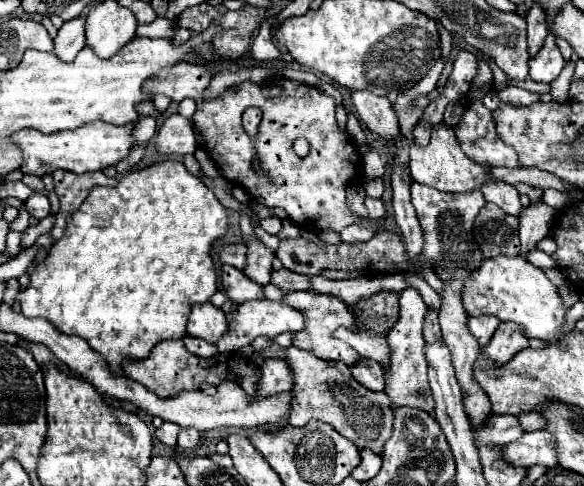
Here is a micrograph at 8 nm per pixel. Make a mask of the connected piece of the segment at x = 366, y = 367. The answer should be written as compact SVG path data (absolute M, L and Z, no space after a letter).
M362 358L362 362L358 366L352 366L350 370L352 370L354 378L358 378L358 382L362 386L366 386L368 390L374 390L374 392L384 390L384 370L378 362Z

